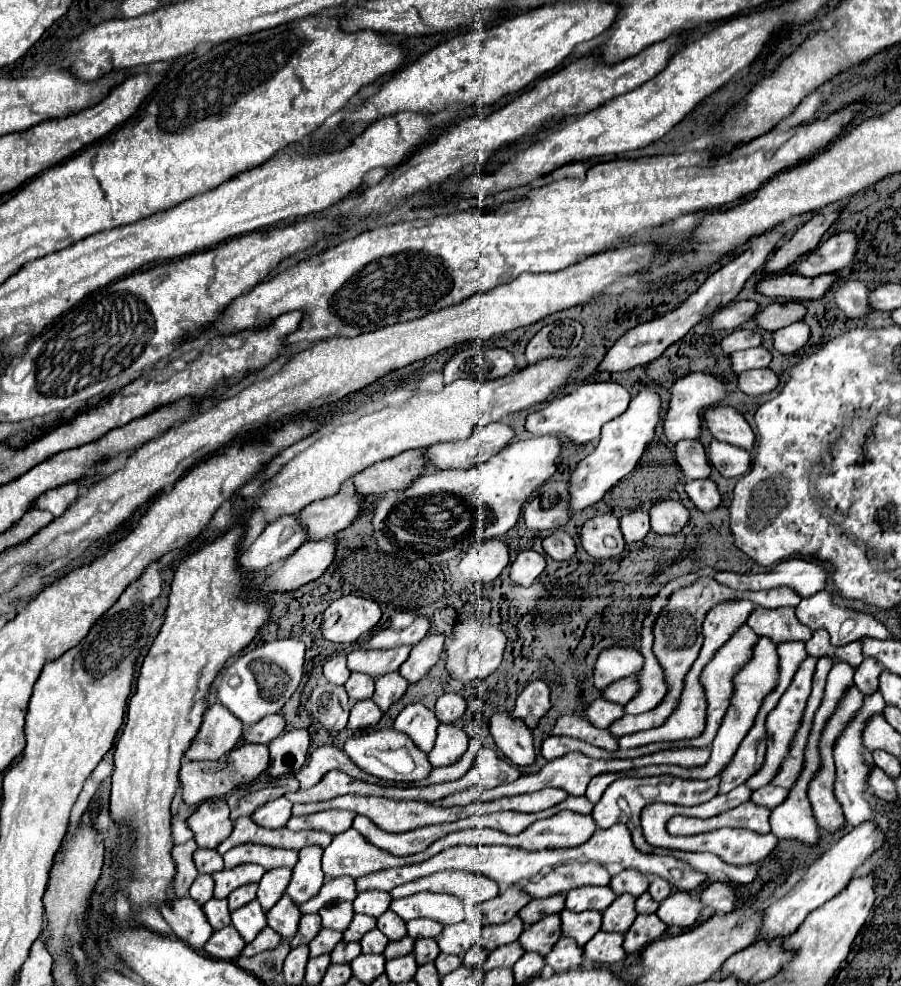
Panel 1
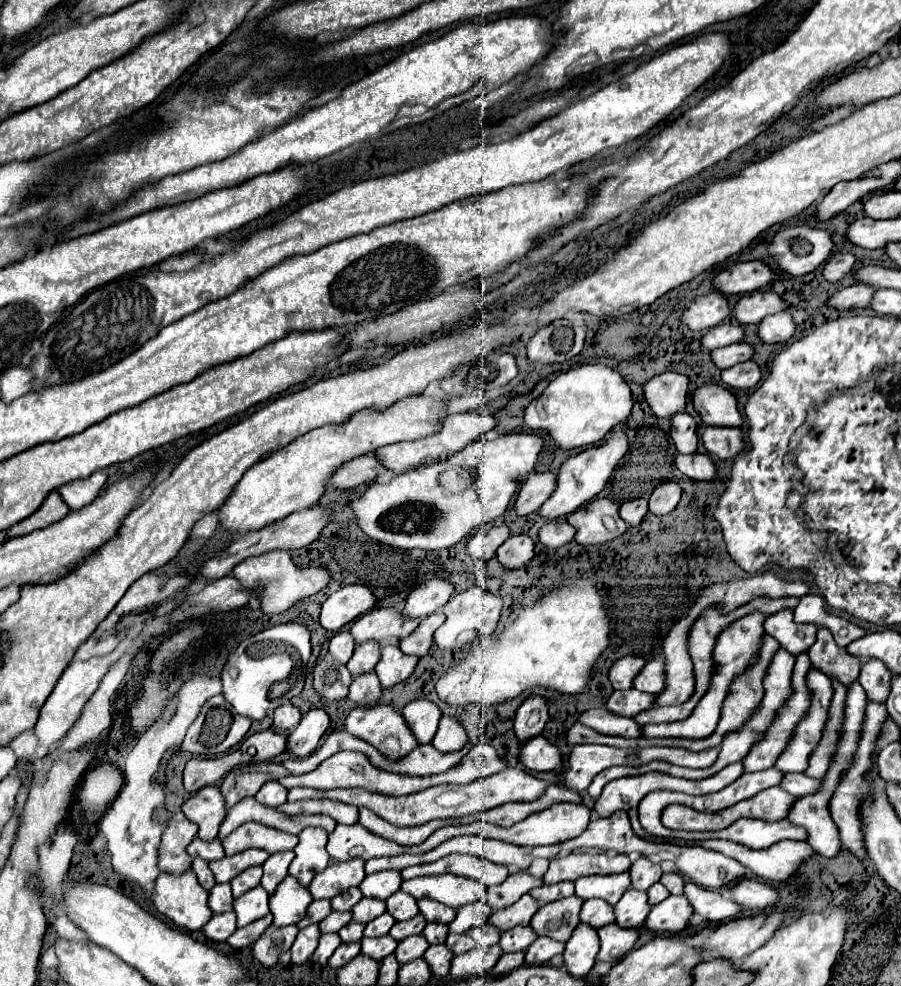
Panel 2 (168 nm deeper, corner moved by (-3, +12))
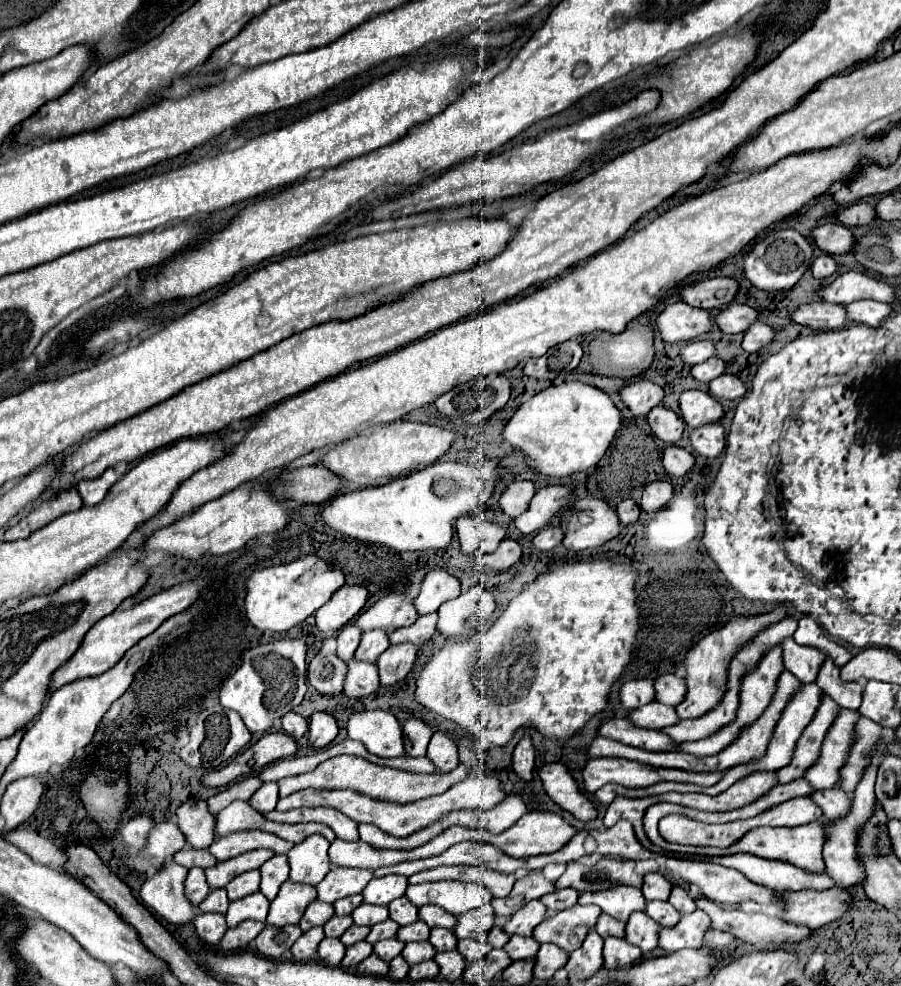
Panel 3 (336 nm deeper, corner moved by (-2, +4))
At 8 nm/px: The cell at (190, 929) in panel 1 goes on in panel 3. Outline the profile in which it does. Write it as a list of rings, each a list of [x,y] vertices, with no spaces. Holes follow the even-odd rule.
[[[169,861],[161,871],[147,877],[139,895],[143,903],[165,921],[185,925],[197,915],[197,907],[185,897],[185,879],[187,869],[175,861]]]

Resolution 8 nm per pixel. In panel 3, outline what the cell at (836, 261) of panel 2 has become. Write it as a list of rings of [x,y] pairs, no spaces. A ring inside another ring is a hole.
[[[821,255],[821,257],[817,257],[813,261],[811,271],[813,271],[815,279],[827,279],[837,271],[837,263],[835,263],[835,259],[831,255]]]

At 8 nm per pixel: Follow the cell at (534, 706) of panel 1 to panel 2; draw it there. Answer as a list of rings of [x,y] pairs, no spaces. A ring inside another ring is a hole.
[[[538,695],[528,697],[516,711],[516,719],[514,719],[514,733],[516,733],[518,741],[524,743],[532,737],[538,737],[542,733],[546,721],[548,721],[546,701]]]

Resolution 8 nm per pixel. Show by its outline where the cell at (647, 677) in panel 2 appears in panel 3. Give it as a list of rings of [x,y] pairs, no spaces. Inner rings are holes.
[[[661,675],[655,679],[655,699],[663,705],[679,705],[687,693],[685,681],[677,675]]]

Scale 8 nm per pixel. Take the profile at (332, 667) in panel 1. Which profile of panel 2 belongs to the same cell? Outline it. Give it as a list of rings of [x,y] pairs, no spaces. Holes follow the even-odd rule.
[[[340,631],[336,633],[332,639],[330,639],[330,653],[336,657],[336,661],[340,663],[348,663],[348,659],[352,657],[352,651],[354,651],[356,643],[354,643],[354,637],[350,635],[350,631]]]

